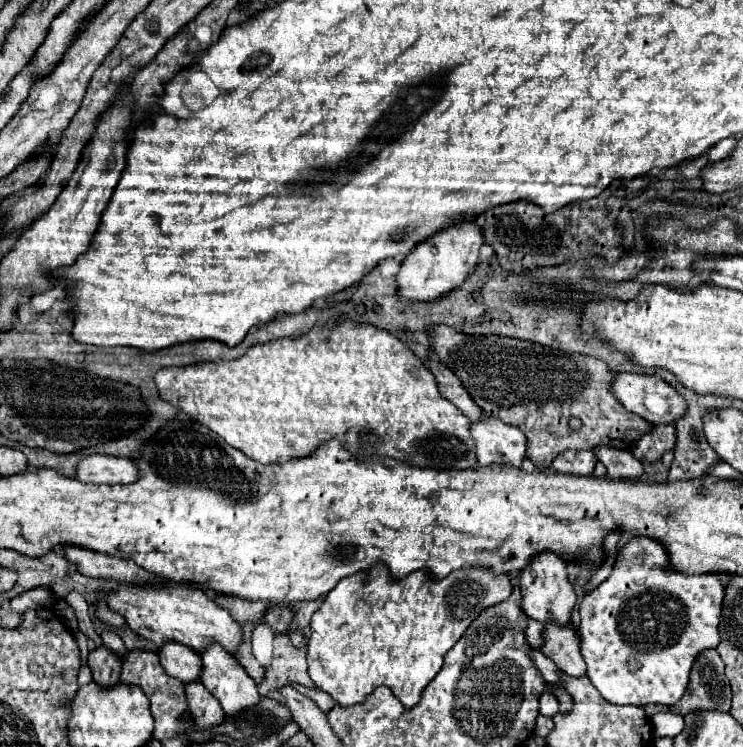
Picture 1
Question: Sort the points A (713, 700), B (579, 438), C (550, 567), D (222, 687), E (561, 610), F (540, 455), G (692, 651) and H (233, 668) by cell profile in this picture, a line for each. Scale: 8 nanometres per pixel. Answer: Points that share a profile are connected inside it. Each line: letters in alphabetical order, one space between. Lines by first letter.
A
B F
C E
D H
G

